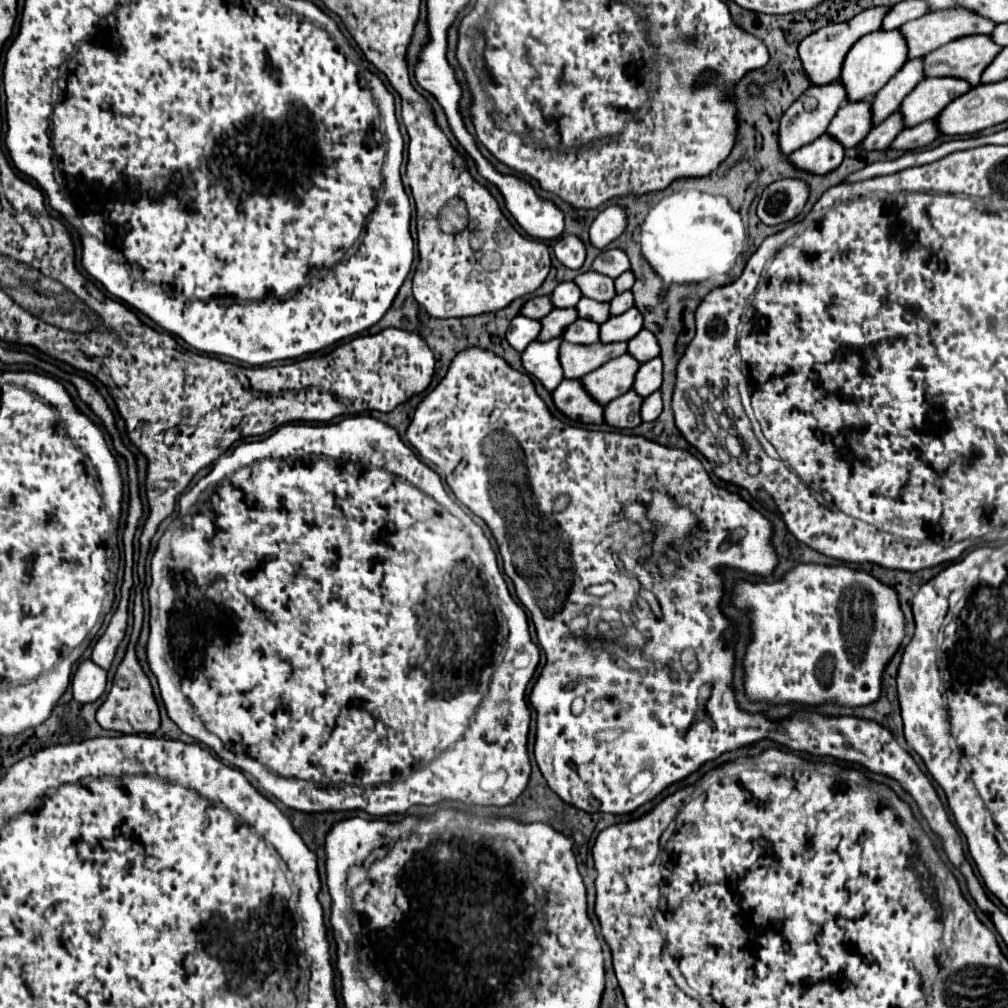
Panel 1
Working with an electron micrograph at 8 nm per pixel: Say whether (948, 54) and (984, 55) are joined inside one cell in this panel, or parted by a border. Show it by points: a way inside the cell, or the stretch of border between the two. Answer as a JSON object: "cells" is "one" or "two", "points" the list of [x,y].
{"cells":"one","points":[[965,51]]}

